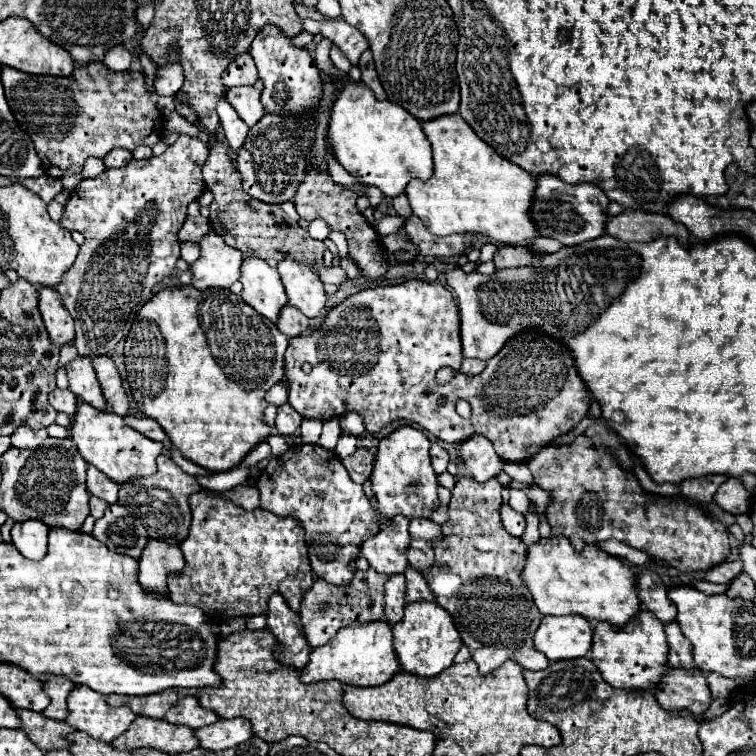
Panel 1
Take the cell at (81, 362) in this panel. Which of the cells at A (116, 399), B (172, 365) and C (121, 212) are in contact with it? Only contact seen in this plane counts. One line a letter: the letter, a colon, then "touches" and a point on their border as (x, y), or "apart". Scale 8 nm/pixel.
A: touches (99, 384)
B: apart
C: touches (85, 355)

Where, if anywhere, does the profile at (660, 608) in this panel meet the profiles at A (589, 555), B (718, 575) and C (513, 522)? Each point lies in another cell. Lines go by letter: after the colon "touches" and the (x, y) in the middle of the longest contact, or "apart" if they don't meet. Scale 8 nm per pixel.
A: touches (636, 592)
B: apart
C: apart

